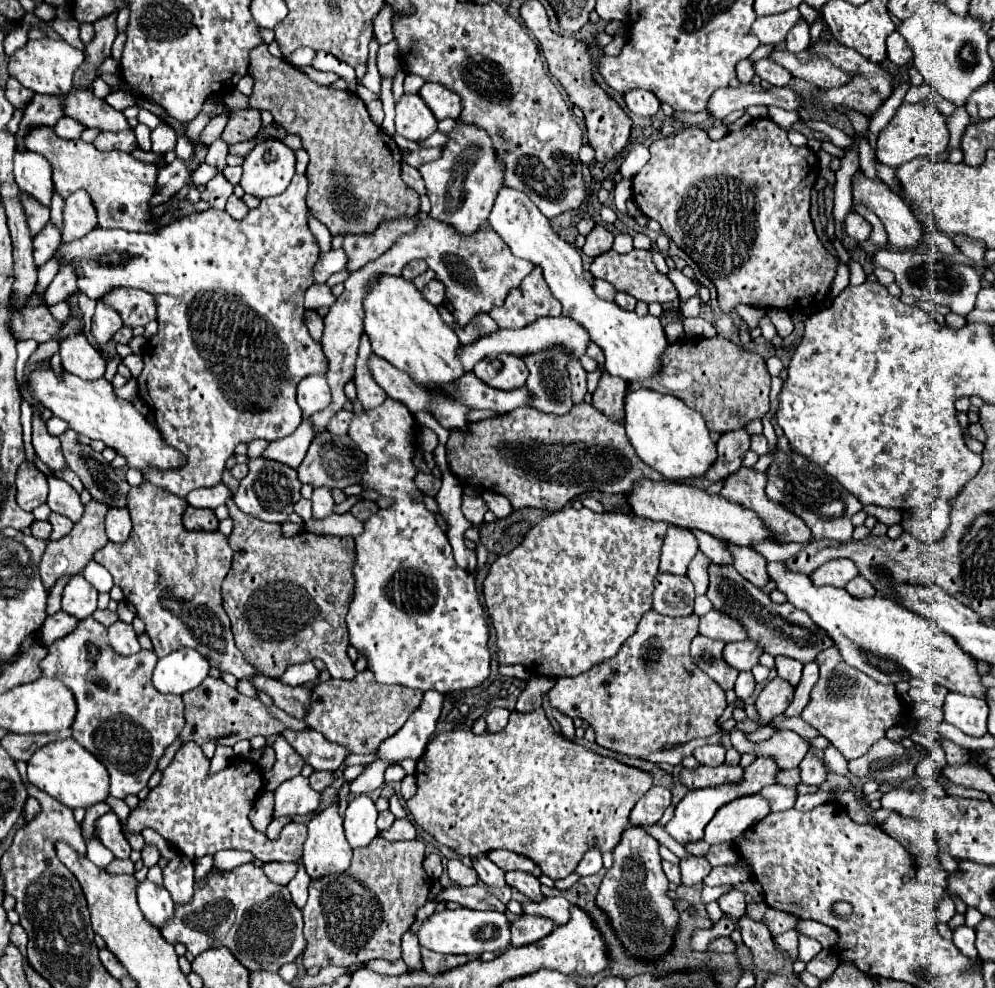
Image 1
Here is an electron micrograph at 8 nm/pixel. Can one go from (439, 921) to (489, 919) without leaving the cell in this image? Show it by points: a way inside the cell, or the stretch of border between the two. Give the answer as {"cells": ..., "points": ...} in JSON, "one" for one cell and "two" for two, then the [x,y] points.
{"cells":"one","points":[[447,927],[472,918]]}

